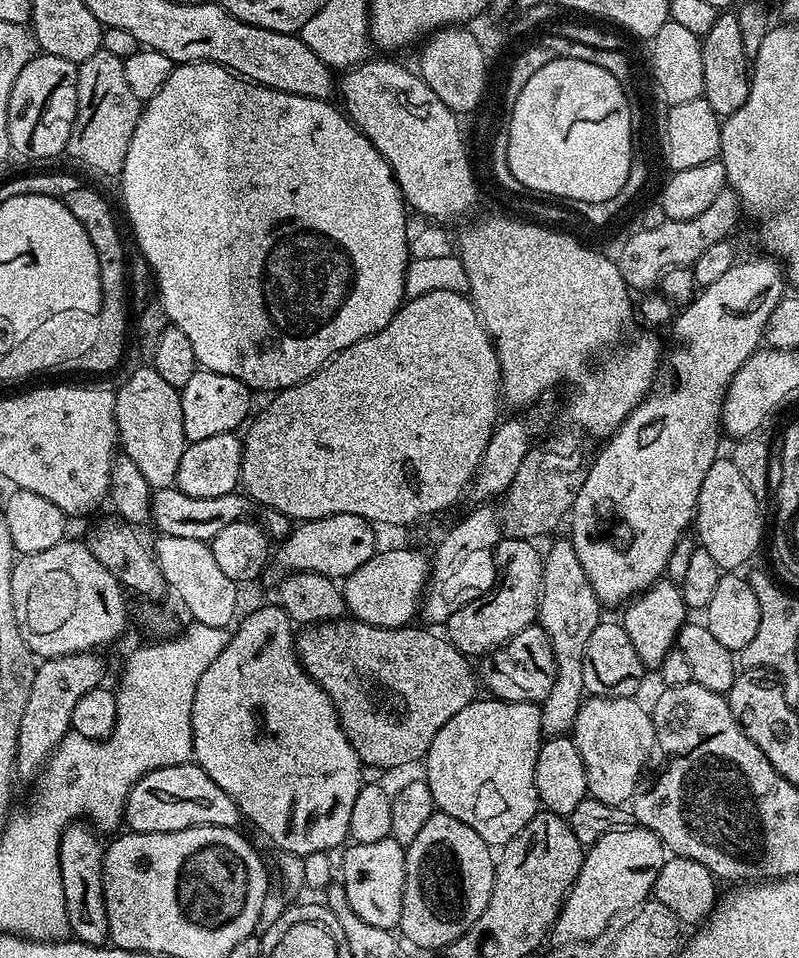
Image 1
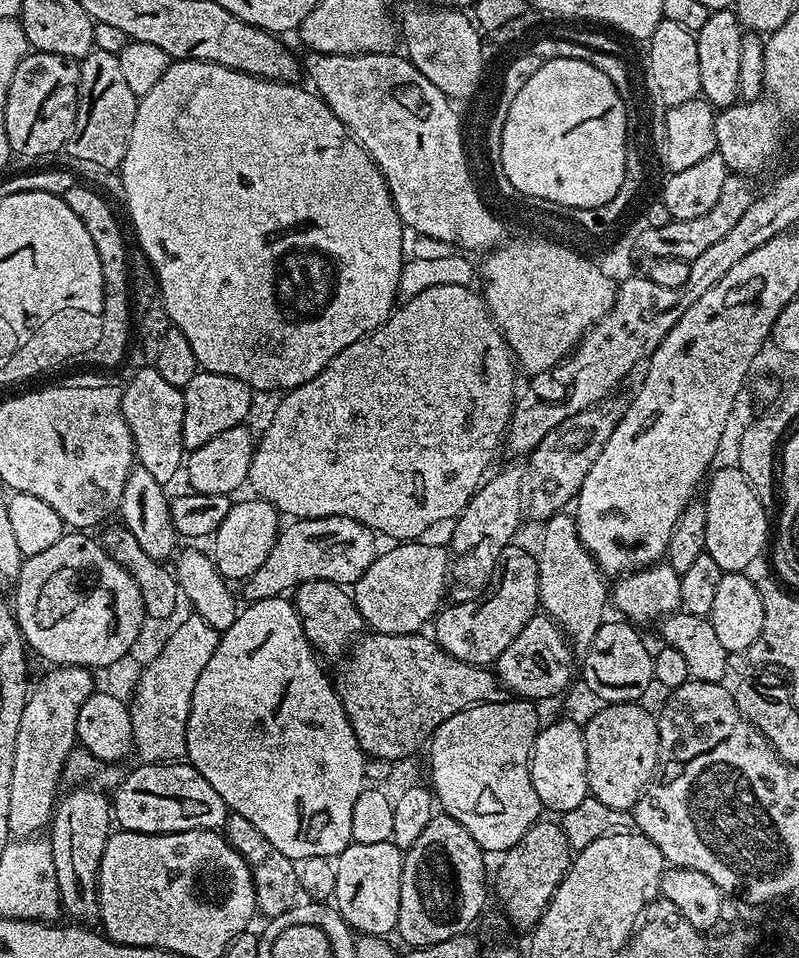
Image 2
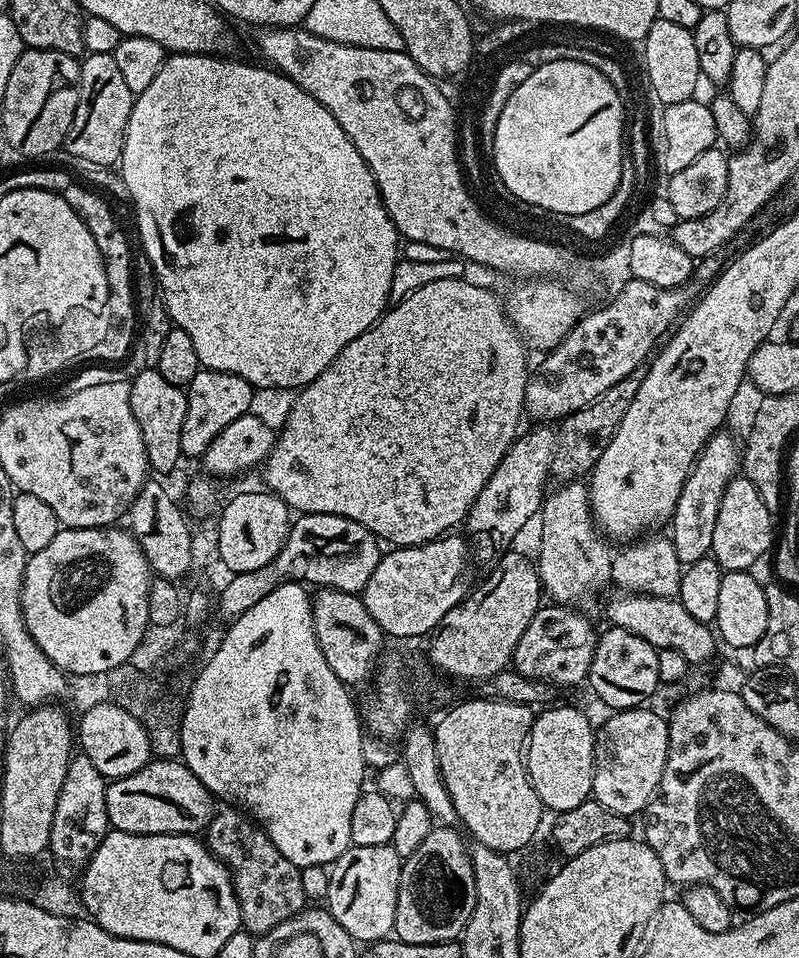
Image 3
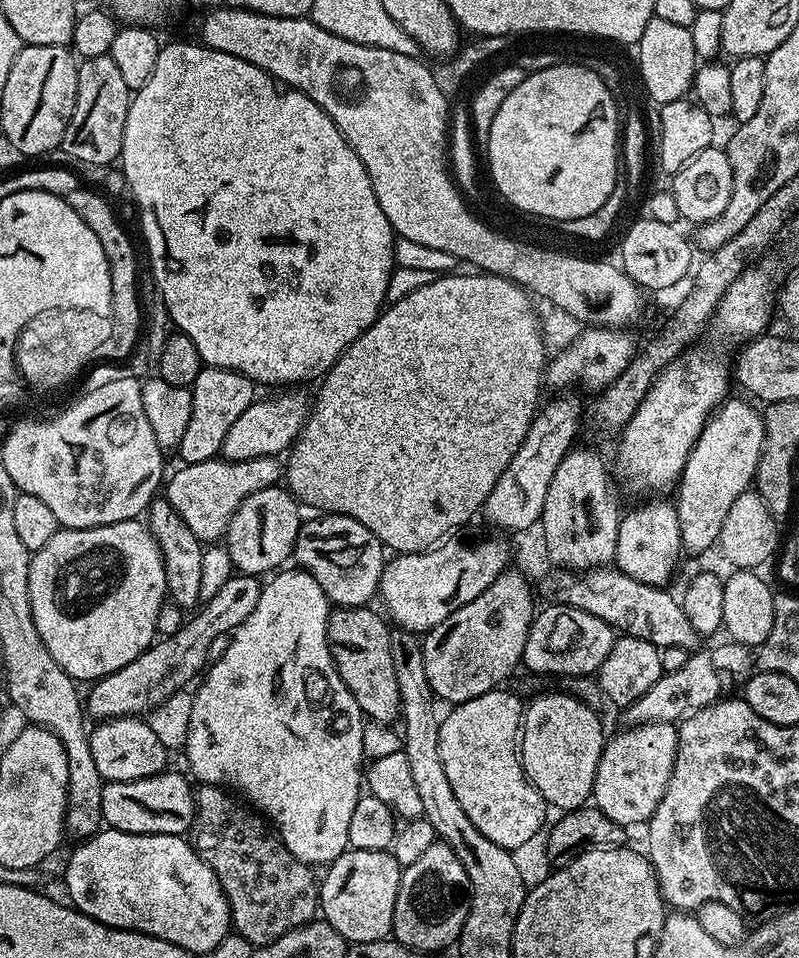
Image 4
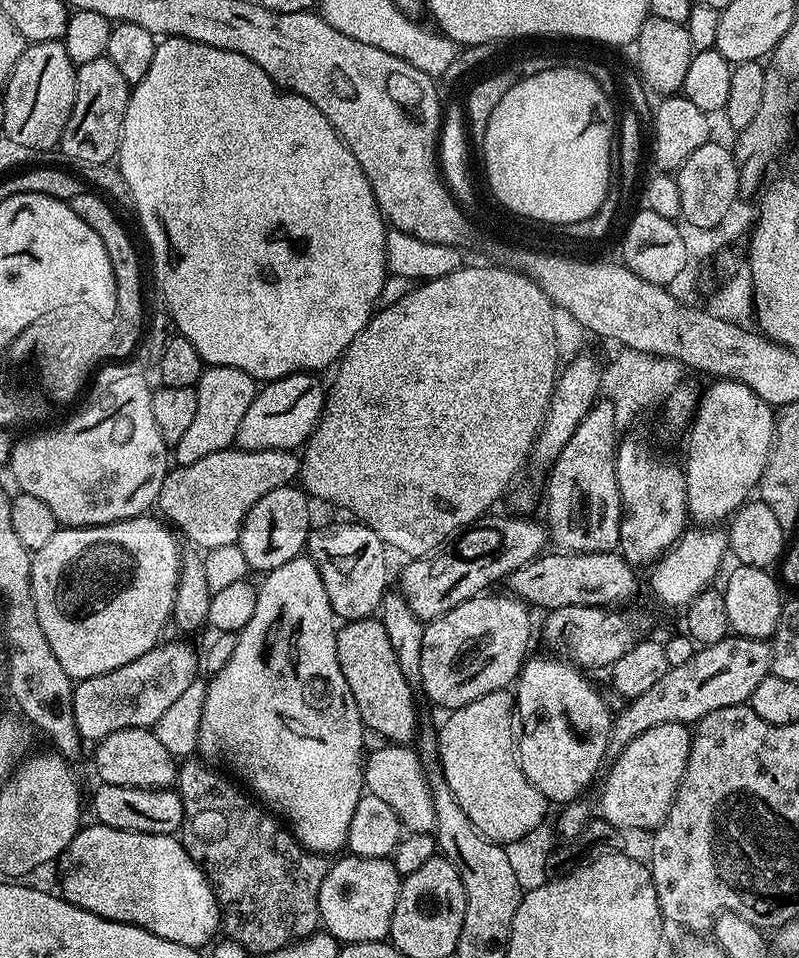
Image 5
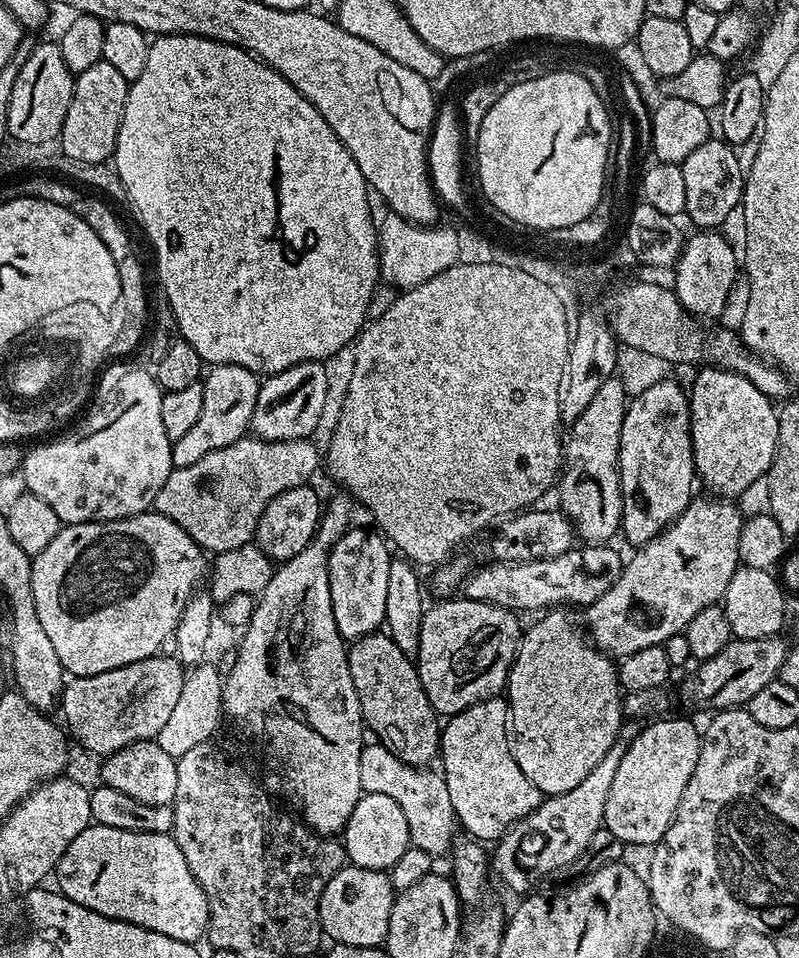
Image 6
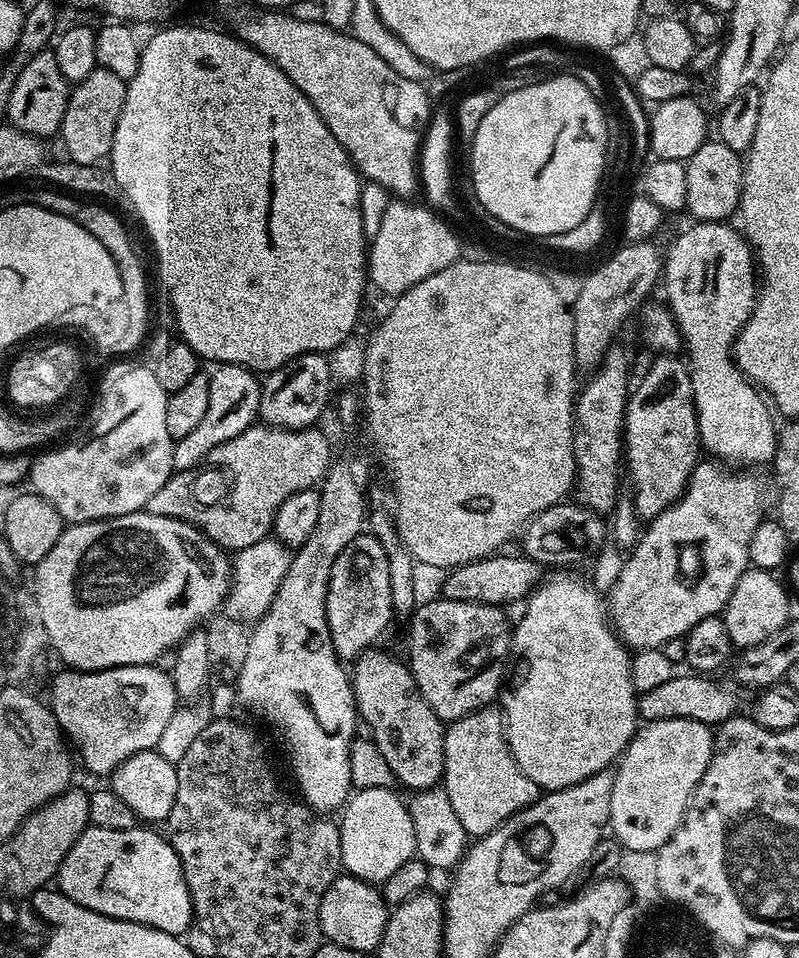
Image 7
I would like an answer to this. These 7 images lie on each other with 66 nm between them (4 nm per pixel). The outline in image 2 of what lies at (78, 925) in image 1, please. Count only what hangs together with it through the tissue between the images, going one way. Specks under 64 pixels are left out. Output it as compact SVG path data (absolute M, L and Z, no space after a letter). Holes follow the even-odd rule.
M76 786L73 792L59 797L50 821L50 843L54 854L54 878L58 878L58 894L60 906L65 913L73 916L73 921L84 926L92 926L100 919L100 903L98 902L98 870L102 862L102 850L106 850L106 842L114 828L114 816L110 811L110 800L92 786Z

